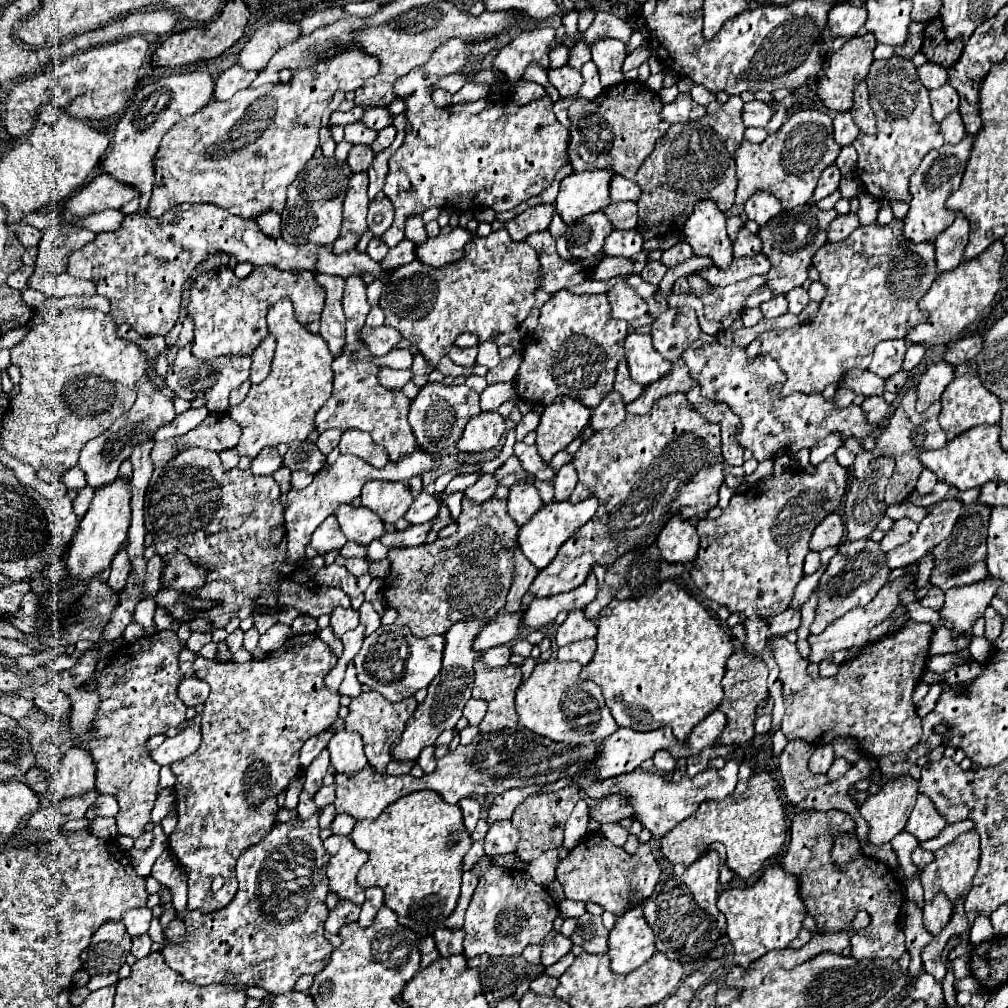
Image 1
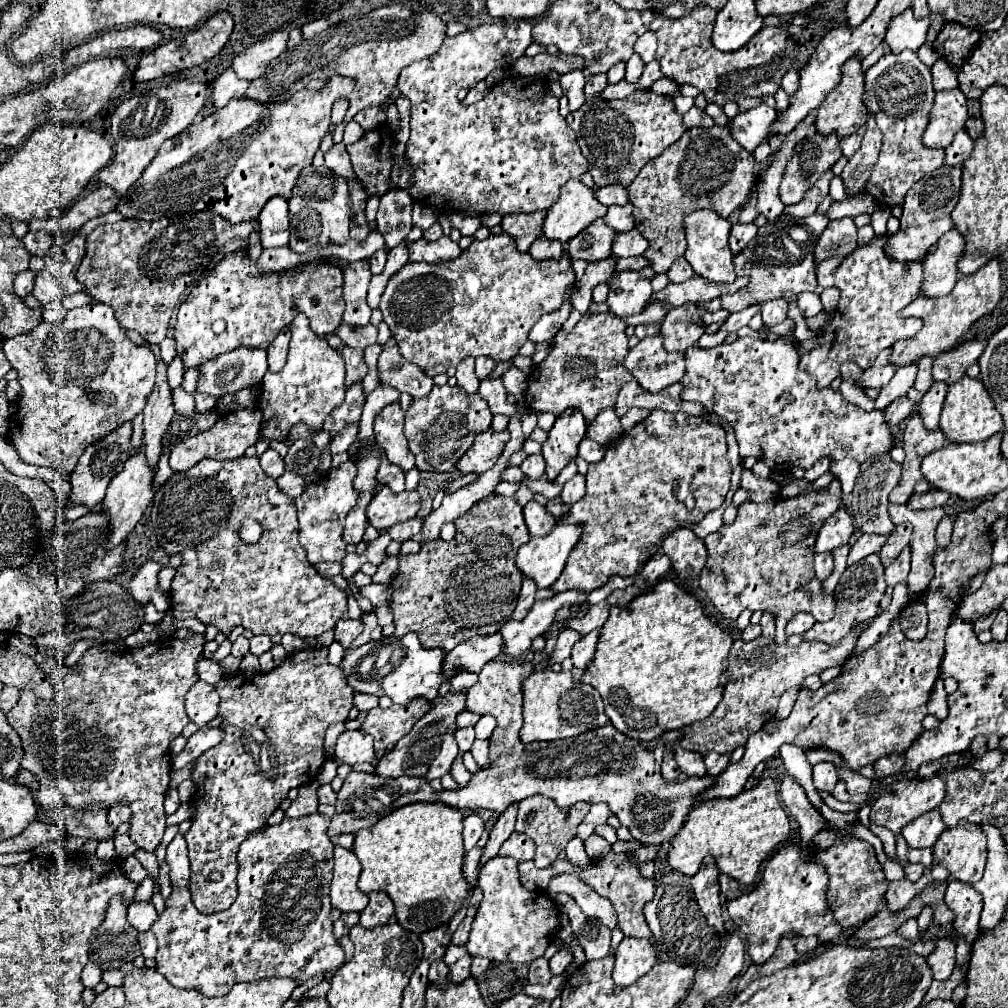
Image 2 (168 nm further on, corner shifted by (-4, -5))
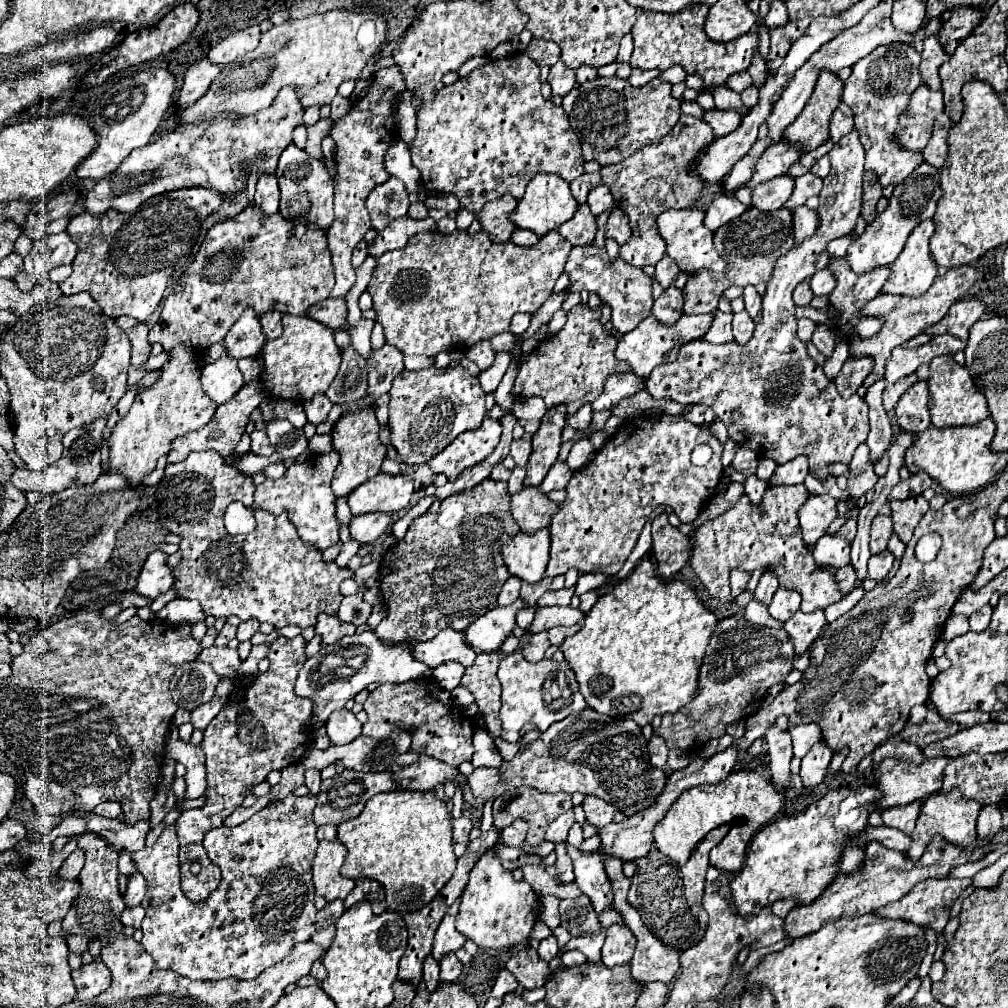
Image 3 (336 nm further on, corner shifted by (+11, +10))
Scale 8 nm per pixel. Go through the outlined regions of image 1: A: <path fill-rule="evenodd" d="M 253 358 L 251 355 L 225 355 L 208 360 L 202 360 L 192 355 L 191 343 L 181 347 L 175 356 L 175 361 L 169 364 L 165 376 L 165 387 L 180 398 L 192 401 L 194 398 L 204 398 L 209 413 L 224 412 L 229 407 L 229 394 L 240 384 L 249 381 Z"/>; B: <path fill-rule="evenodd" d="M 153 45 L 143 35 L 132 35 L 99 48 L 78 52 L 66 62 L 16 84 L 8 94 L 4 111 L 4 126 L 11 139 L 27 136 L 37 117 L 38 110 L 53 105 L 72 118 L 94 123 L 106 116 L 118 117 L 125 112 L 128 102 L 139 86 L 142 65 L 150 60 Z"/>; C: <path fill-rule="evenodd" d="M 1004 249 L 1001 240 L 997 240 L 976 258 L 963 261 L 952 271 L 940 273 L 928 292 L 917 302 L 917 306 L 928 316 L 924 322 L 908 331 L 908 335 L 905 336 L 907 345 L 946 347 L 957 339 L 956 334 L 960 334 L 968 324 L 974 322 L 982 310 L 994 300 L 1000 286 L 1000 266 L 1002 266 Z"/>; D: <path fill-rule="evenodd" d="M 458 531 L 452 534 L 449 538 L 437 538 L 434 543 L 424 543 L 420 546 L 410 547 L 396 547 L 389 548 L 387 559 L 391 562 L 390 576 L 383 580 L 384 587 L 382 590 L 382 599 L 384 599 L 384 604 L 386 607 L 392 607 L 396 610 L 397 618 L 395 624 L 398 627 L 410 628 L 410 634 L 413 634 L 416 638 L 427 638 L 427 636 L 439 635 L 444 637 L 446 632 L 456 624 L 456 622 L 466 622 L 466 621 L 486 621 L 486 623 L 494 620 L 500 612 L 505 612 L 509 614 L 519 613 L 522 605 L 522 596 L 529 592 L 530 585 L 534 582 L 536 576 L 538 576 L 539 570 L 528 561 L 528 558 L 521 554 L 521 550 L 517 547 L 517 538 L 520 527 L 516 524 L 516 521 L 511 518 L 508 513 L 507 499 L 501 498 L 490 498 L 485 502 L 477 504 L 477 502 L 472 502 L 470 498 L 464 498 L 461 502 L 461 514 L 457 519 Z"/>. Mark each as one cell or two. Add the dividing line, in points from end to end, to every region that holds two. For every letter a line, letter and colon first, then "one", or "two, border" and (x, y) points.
A: one
B: one
C: one
D: two, border (516, 546), (513, 553), (514, 570), (503, 608), (504, 611)

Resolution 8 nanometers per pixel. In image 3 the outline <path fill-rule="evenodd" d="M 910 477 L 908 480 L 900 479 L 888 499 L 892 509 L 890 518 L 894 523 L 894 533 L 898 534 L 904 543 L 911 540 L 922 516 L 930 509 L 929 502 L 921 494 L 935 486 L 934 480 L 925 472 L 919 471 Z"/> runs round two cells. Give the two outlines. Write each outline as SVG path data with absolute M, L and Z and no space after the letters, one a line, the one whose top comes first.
M919 471L918 474L913 474L910 477L908 480L900 479L899 484L896 484L891 490L888 501L907 500L913 496L921 495L928 488L935 486L934 480L925 472Z
M922 495L913 496L907 500L888 501L894 523L894 533L898 534L901 542L908 543L922 516L929 511L930 505Z

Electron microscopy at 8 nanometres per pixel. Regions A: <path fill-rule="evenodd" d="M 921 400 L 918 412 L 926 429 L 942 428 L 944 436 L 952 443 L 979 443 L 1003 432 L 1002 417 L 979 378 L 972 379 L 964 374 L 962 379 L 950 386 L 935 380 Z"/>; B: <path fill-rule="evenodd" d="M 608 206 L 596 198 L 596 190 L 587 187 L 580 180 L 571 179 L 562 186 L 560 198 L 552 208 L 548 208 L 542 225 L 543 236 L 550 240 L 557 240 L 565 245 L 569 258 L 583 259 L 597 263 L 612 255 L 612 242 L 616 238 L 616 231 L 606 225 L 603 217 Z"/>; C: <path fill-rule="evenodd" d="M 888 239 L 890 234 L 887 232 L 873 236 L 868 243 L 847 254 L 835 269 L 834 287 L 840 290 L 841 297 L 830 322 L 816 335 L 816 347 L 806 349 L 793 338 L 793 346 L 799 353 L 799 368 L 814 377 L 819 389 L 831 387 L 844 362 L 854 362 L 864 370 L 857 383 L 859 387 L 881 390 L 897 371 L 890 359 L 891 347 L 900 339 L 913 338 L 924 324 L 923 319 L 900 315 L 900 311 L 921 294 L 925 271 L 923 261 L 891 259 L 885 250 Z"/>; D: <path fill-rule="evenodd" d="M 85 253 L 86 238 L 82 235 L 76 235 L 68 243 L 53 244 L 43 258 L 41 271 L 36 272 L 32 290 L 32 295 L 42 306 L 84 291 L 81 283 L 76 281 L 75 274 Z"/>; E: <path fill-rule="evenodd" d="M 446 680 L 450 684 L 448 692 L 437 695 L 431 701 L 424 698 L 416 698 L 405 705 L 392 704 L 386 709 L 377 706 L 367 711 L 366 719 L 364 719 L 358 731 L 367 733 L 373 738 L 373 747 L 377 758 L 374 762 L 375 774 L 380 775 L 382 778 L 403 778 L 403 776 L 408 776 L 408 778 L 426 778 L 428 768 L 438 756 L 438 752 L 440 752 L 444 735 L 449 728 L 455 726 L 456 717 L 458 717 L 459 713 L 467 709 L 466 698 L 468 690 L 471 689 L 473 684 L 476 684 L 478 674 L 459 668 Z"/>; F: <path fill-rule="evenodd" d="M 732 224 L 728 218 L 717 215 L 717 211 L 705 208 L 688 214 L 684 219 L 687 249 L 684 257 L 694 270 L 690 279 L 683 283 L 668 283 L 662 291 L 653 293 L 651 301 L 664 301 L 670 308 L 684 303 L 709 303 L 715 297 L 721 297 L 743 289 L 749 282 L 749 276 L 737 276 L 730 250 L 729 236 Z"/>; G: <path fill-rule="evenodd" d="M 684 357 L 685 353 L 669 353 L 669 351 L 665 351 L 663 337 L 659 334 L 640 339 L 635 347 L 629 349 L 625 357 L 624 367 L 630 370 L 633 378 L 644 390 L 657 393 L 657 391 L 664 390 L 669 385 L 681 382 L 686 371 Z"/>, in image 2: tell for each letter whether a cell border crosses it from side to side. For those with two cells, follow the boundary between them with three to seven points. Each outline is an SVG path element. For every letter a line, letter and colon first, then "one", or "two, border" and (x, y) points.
A: two, border (949, 386), (938, 419), (939, 427)
B: two, border (602, 218), (599, 217), (588, 224), (578, 234), (570, 238), (565, 245)
C: two, border (890, 348), (888, 346), (884, 348), (875, 357), (873, 363), (864, 370)
D: one
E: two, border (431, 701), (429, 707), (411, 729), (387, 753), (377, 759)
F: two, border (695, 275), (700, 274), (707, 279), (721, 283), (730, 282), (737, 277)
G: one

